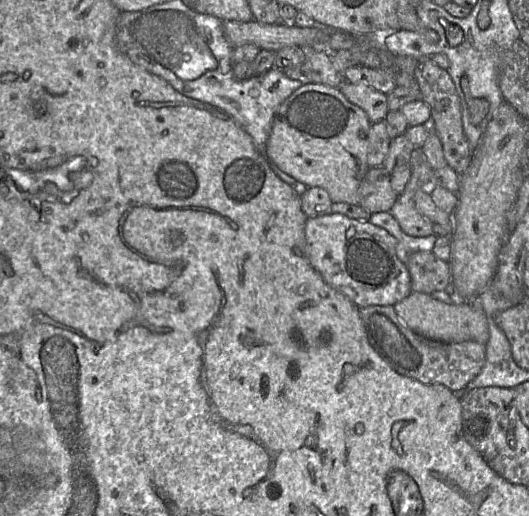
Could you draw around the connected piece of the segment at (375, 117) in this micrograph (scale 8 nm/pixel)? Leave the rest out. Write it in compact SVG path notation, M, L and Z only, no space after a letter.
M343 81L338 89L344 96L363 109L370 122L383 120L388 113L388 95L365 84L353 84Z

